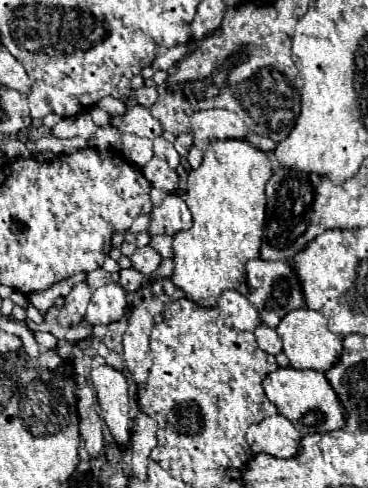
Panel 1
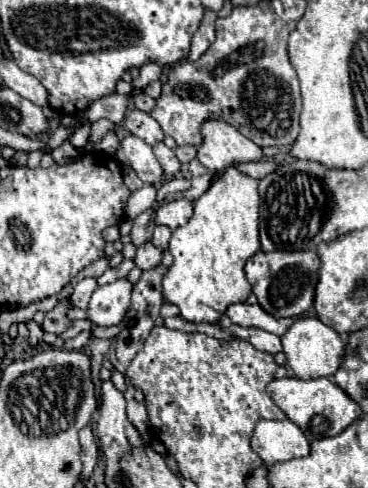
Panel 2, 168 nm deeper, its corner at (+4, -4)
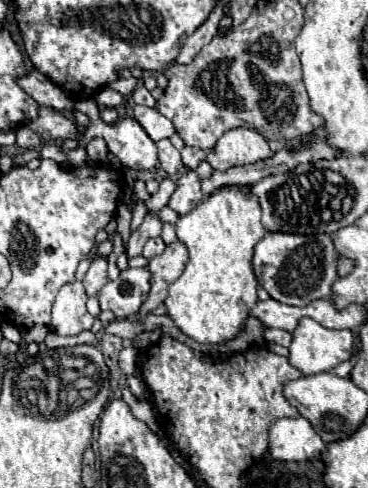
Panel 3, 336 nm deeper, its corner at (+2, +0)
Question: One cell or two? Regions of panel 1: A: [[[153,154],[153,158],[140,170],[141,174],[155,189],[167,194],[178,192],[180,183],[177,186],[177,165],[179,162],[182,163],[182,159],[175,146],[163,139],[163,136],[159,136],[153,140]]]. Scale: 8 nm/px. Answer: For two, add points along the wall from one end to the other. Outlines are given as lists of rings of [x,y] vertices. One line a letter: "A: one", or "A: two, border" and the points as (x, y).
A: two, border (154, 156), (158, 156), (176, 170)

